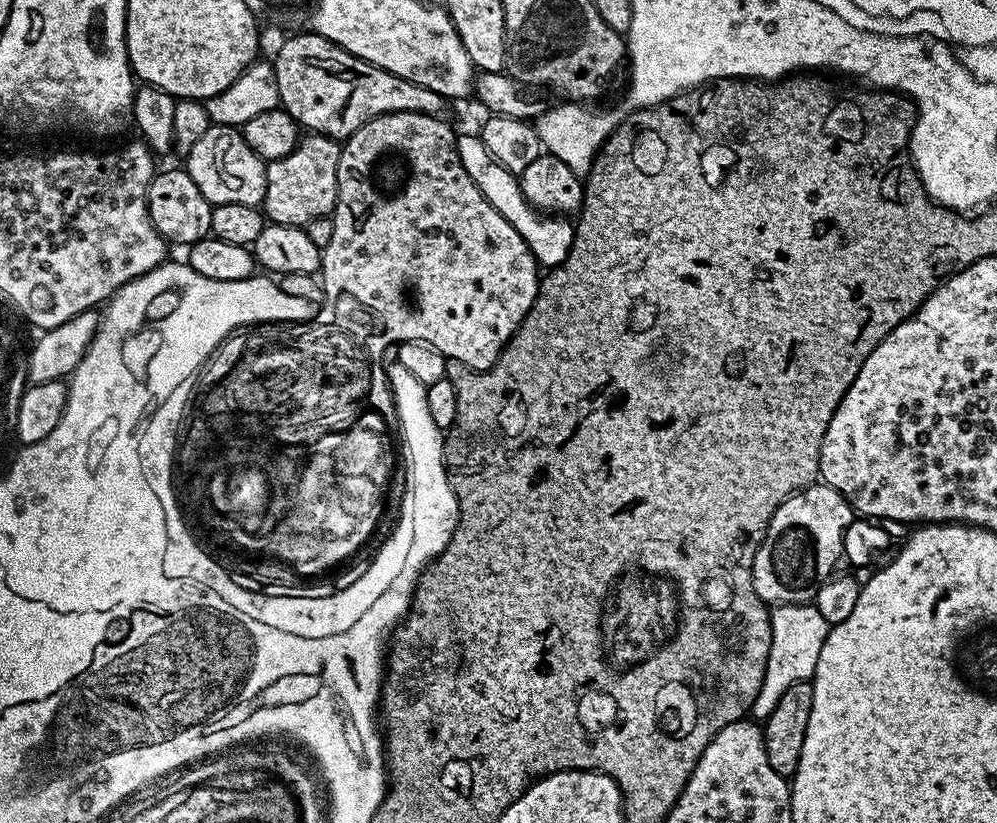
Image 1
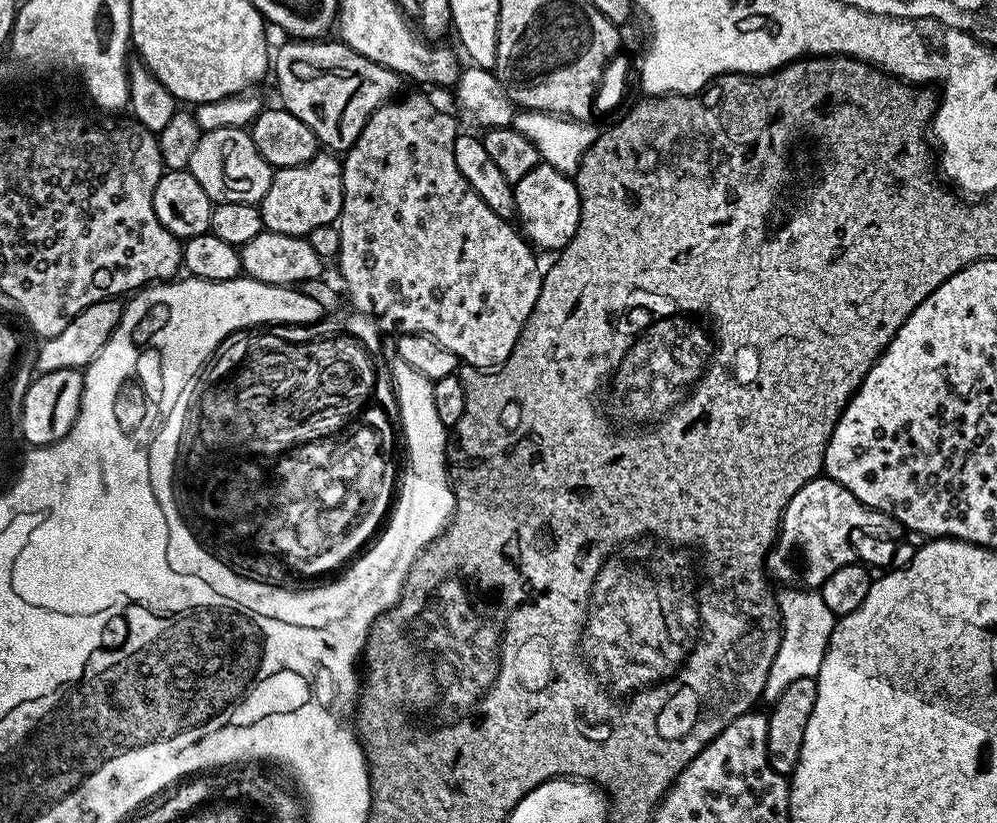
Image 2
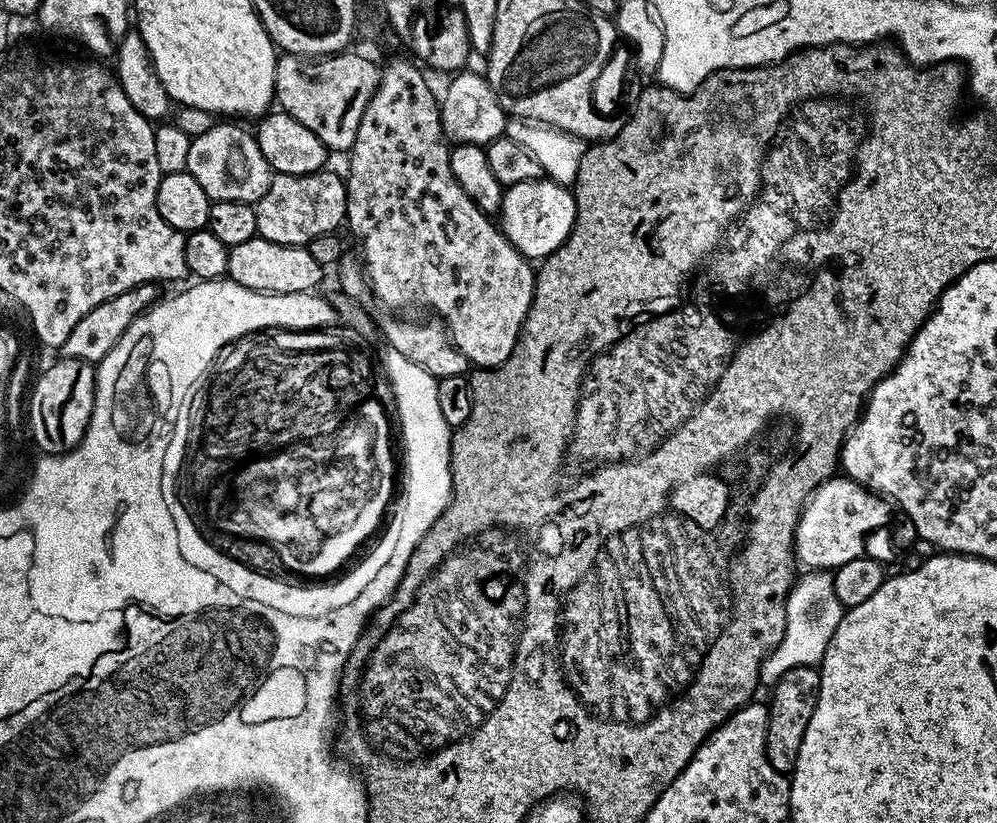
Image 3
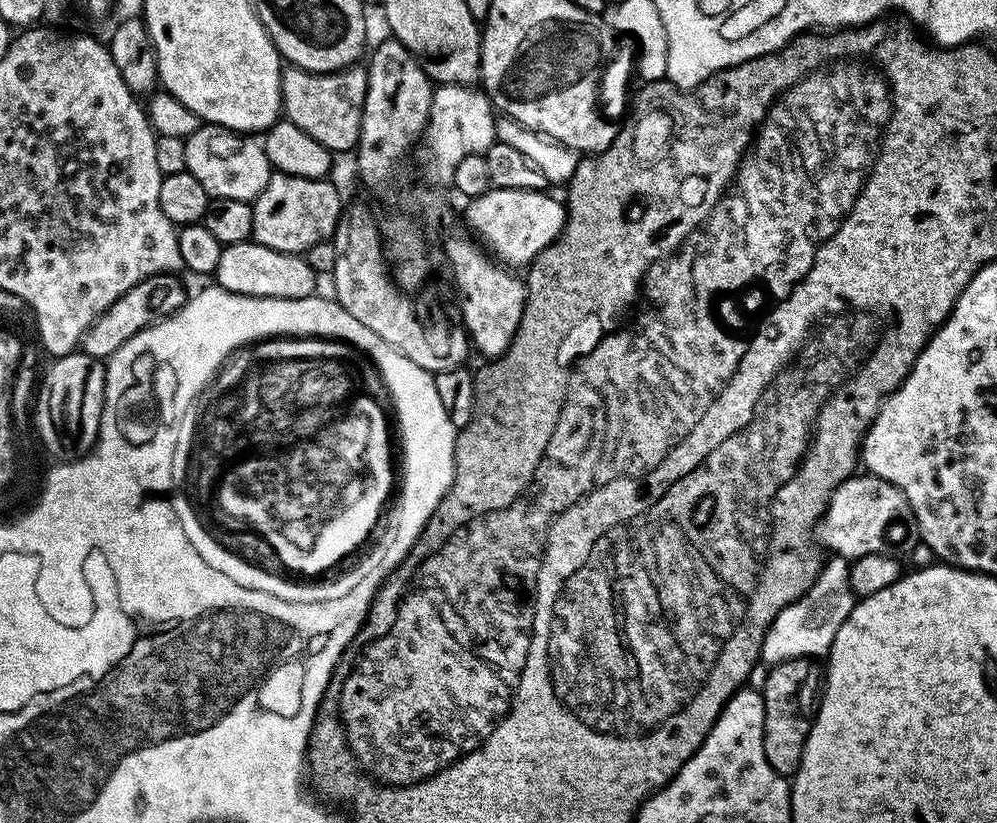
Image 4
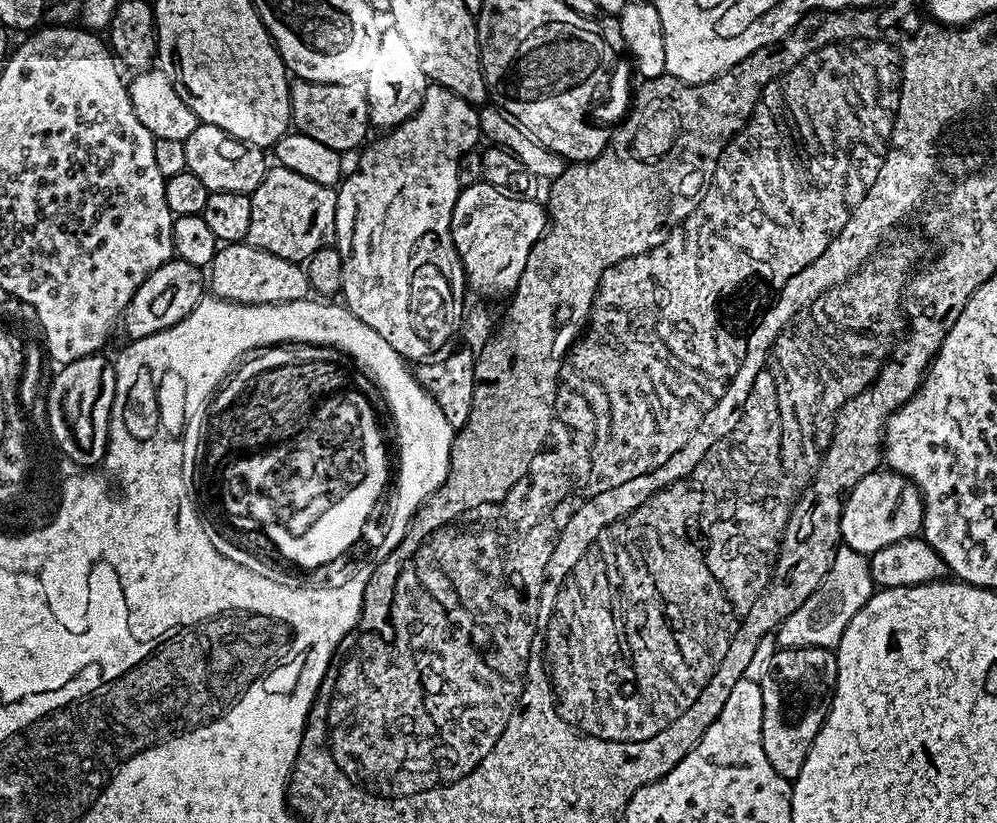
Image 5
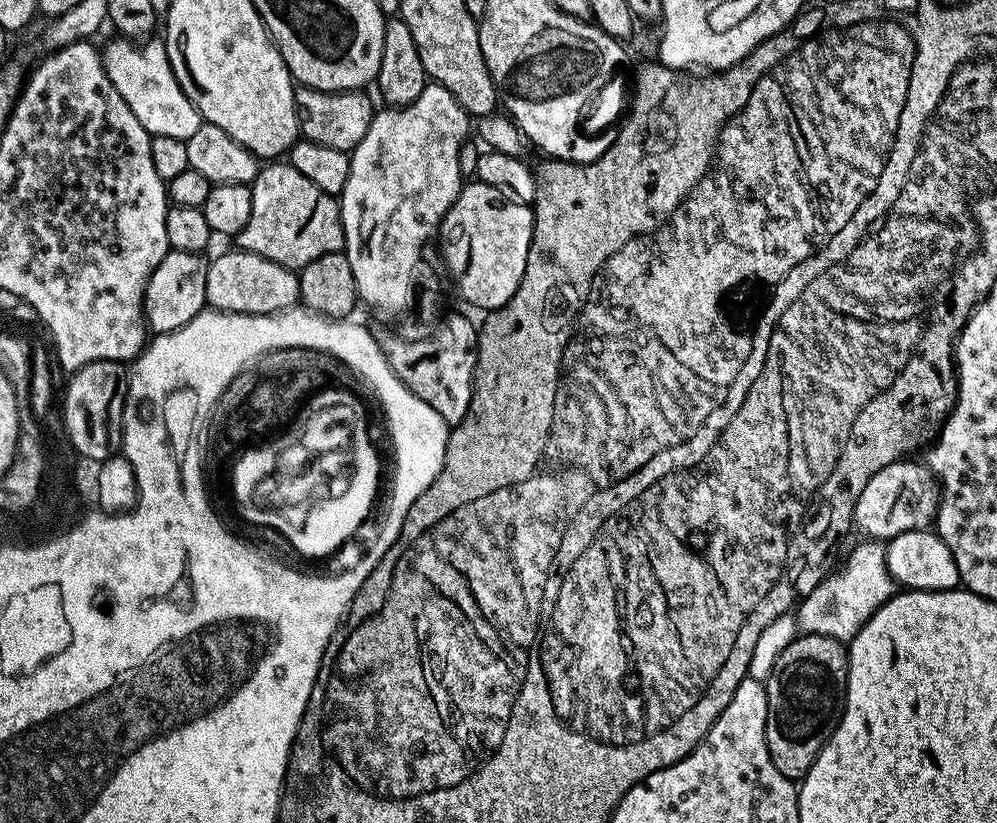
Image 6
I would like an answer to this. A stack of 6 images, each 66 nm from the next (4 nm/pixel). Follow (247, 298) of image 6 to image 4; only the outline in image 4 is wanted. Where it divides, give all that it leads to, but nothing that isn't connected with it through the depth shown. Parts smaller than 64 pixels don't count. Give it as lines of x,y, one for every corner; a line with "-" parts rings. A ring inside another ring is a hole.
249,238
237,244
225,244
221,247
214,279
219,287
239,296
293,300
306,298
317,291
318,273
315,268
308,265
303,255
270,250
270,246
262,246

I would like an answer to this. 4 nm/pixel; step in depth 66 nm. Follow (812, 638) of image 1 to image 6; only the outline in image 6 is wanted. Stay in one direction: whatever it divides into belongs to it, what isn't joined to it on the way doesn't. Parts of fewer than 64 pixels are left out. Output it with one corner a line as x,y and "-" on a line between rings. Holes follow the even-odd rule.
852,552
844,567
817,581
801,599
798,610
800,630
807,635
830,636
849,643
866,621
898,592
898,585
889,574
883,555
878,552

